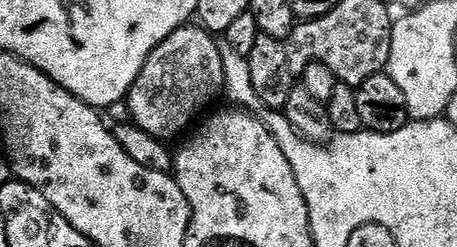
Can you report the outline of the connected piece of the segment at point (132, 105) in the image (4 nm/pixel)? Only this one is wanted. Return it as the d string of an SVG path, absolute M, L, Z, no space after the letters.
M192 22L163 40L150 58L146 58L134 86L128 91L126 105L132 115L129 116L131 123L156 140L172 142L175 136L183 137L183 132L192 123L195 125L219 96L225 95L222 48L218 40L216 45L216 40L213 33Z

